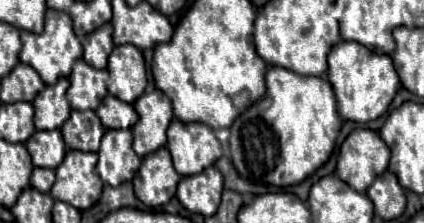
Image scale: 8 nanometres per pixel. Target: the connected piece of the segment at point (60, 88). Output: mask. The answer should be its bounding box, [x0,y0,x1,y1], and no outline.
[32,77,70,129]

